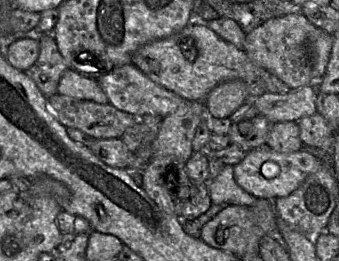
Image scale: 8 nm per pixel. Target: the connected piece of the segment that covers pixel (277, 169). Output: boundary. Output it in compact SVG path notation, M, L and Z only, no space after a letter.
M267 144L247 152L245 158L234 166L236 183L247 193L257 199L275 200L286 197L294 192L309 176L316 172L323 161L303 150L293 153L280 153L271 149Z

